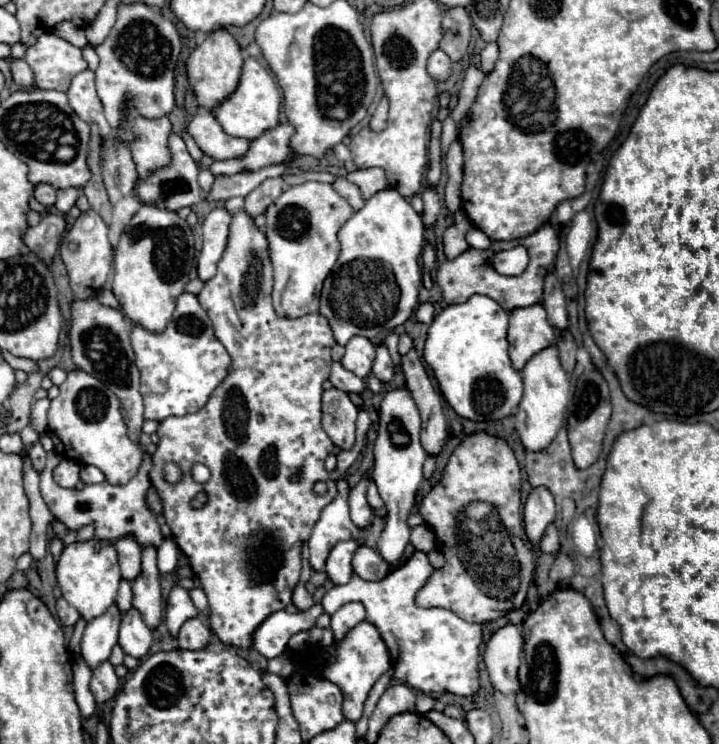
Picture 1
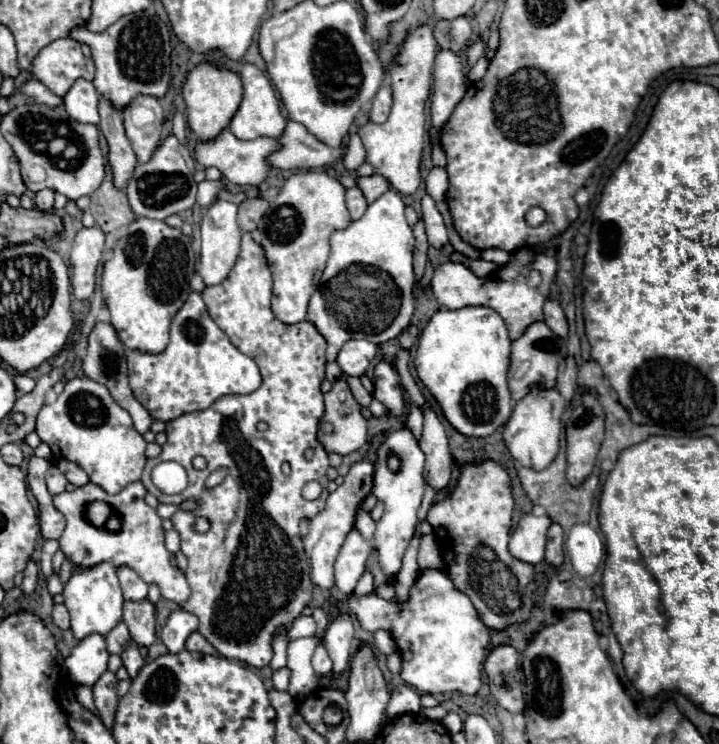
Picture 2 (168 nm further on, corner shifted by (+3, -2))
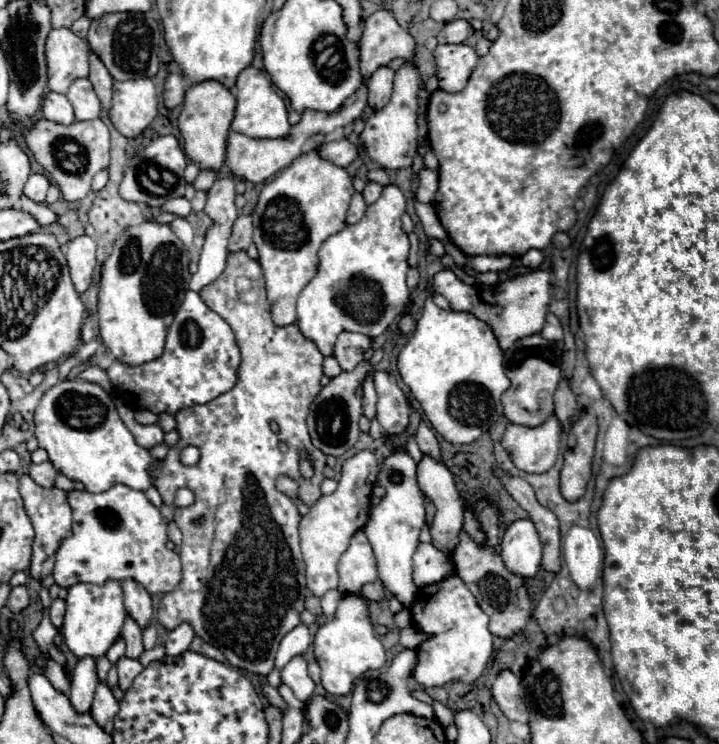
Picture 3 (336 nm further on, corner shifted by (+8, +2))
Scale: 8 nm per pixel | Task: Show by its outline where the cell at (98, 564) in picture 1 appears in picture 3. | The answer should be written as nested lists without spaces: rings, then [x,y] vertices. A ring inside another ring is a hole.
[[[107,580],[107,584],[75,584],[69,588],[67,594],[67,612],[63,622],[63,640],[67,648],[77,656],[93,656],[99,658],[105,654],[115,638],[121,632],[125,620],[125,606],[123,606],[123,590],[117,580]]]

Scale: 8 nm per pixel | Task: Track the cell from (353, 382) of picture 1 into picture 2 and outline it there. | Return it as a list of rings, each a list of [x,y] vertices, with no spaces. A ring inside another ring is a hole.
[[[348,378],[348,384],[350,384],[352,394],[356,396],[358,404],[360,404],[360,406],[364,406],[364,408],[368,408],[368,406],[370,406],[370,402],[372,402],[372,394],[370,394],[362,384],[360,384],[360,380],[358,380],[358,378]]]

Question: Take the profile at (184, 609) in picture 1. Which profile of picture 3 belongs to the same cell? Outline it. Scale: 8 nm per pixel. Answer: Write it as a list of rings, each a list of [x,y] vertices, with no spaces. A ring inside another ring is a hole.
[[[187,622],[179,624],[177,628],[173,628],[173,630],[167,632],[165,652],[167,652],[169,656],[179,656],[179,654],[183,654],[183,652],[189,648],[193,636],[195,636],[195,632],[193,632],[191,624],[187,624]]]

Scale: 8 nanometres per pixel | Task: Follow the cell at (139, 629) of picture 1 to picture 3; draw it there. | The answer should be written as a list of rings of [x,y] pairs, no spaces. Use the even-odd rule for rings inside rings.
[[[121,658],[117,662],[117,670],[119,670],[119,686],[121,686],[121,690],[127,690],[131,686],[133,678],[143,670],[143,666],[141,666],[139,660]]]

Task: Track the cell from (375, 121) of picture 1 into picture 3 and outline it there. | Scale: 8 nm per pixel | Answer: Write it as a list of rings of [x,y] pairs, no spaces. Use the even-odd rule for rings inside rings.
[[[377,68],[371,76],[371,80],[367,82],[367,90],[369,90],[369,106],[377,112],[381,110],[389,98],[391,98],[391,90],[393,90],[393,70],[391,68]]]

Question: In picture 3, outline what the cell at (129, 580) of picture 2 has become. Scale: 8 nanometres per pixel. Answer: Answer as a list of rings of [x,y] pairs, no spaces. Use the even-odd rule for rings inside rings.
[[[127,578],[121,580],[121,588],[125,594],[125,610],[135,618],[135,622],[145,628],[153,620],[153,606],[151,606],[151,594],[135,580]]]

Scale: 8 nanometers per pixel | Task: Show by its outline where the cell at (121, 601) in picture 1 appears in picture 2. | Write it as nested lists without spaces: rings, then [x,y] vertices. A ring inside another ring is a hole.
[[[120,622],[108,636],[106,636],[106,650],[110,652],[110,654],[120,654],[126,646],[128,646],[128,640],[130,636],[128,636],[128,628],[126,628],[126,624],[124,622]]]

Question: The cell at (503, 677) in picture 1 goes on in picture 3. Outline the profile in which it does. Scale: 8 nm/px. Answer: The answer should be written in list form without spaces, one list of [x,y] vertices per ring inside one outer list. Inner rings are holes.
[[[511,670],[499,672],[497,680],[491,686],[491,692],[493,692],[493,700],[499,704],[501,712],[509,720],[517,720],[517,722],[529,720],[529,710],[523,702],[525,692],[523,692],[521,678],[515,676]]]

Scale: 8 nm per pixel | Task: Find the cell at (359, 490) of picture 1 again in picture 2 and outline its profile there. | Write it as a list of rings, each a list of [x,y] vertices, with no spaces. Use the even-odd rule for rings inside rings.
[[[360,510],[360,516],[356,518],[356,530],[366,538],[366,540],[372,540],[372,532],[374,532],[374,520],[370,518],[368,512]]]

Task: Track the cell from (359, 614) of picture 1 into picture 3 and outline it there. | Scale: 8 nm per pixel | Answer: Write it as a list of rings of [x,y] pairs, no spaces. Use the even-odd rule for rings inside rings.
[[[346,594],[330,622],[319,626],[315,634],[315,658],[321,666],[321,684],[327,694],[349,694],[355,680],[367,670],[379,669],[387,664],[387,652],[372,625],[370,614],[363,598],[355,594]]]

